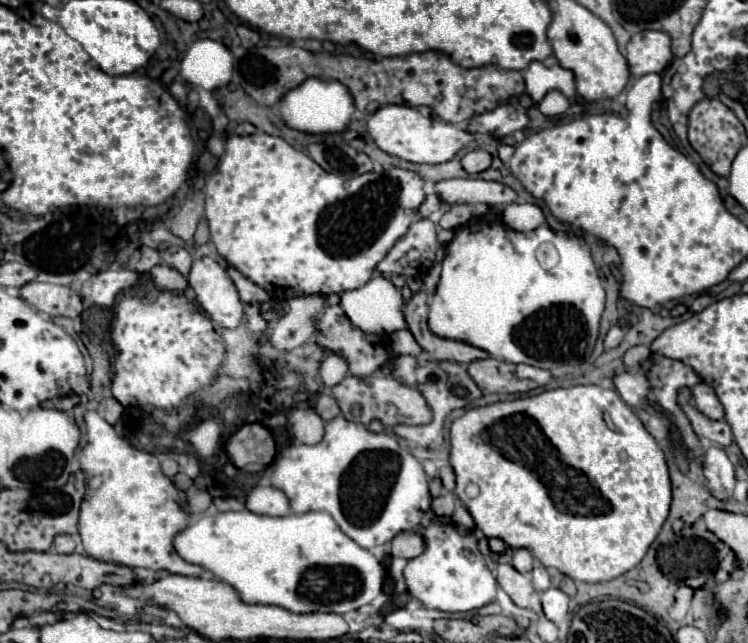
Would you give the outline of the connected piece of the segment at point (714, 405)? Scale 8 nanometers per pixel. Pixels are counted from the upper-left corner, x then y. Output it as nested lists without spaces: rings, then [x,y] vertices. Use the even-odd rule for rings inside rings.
[[[700,382],[700,384],[692,386],[690,392],[692,392],[692,398],[694,398],[694,406],[704,416],[708,416],[710,420],[722,420],[724,418],[724,408],[722,408],[722,404],[718,402],[716,394],[712,392],[712,388],[708,384]]]

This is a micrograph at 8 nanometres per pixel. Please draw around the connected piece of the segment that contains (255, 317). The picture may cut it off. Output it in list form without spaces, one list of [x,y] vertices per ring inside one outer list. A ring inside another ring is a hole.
[[[246,306],[246,326],[248,326],[248,330],[250,332],[264,332],[264,330],[268,330],[268,320],[262,316],[262,312],[260,312],[260,308],[258,306]]]

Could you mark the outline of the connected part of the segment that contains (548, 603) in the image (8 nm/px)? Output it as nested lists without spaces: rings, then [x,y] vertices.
[[[548,588],[548,590],[542,592],[544,614],[554,624],[562,622],[568,616],[568,602],[570,602],[570,598],[562,590],[558,590],[558,588]]]

